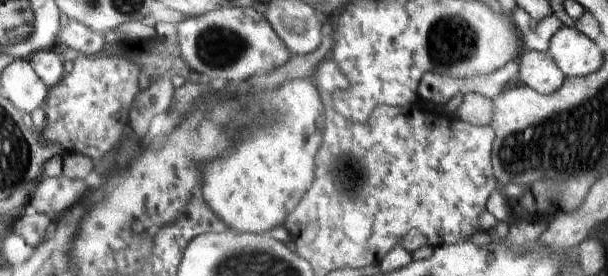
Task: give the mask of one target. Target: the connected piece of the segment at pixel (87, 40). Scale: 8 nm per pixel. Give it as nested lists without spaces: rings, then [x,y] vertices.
[[[68,19],[67,24],[58,29],[57,44],[63,49],[73,48],[86,55],[101,55],[107,43],[104,34],[91,30],[75,19]]]

